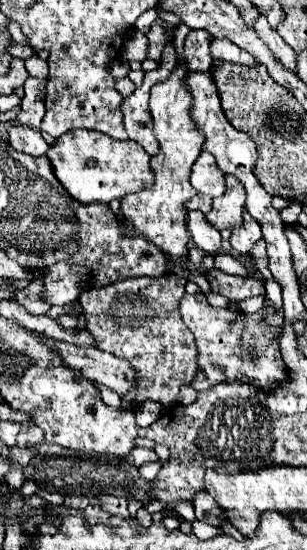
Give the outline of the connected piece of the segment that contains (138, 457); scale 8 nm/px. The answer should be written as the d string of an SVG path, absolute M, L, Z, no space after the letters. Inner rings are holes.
M135 447L129 455L123 457L125 461L131 461L135 467L143 465L143 463L151 463L151 461L157 461L157 453L153 449L143 449L143 447Z

